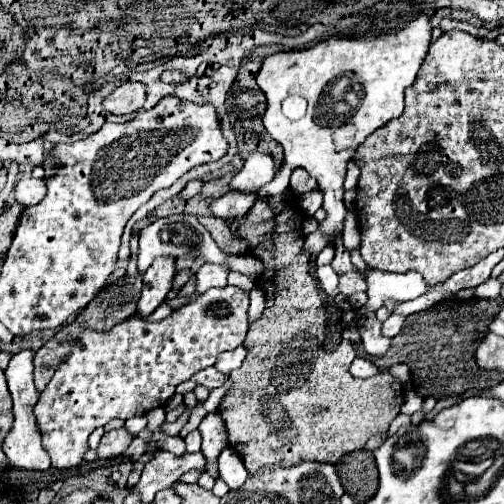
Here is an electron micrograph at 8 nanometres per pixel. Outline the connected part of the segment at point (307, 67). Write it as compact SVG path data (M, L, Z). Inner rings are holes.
M419 15L413 21L403 23L401 27L389 29L387 33L379 31L367 31L361 37L327 37L315 43L309 49L291 49L291 51L277 51L273 55L267 55L261 63L259 73L255 75L257 85L267 97L267 111L263 115L263 125L267 133L283 145L285 149L285 161L279 167L275 179L267 183L263 189L257 191L259 197L265 195L277 195L283 193L289 185L289 177L297 167L303 167L319 185L319 191L323 191L323 209L327 211L327 219L319 225L321 231L331 235L331 243L335 239L335 229L343 229L343 219L345 219L345 203L343 203L343 181L345 181L345 171L347 163L353 159L355 149L363 143L367 135L383 127L387 121L399 117L403 113L403 91L413 85L417 71L429 51L431 45L431 19L427 15ZM289 95L299 95L307 101L307 111L301 119L291 121L289 117L283 115L283 101Z

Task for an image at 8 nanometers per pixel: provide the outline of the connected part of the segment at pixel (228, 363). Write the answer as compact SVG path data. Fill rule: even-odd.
M239 345L239 347L233 349L233 351L223 351L223 353L219 353L215 367L217 367L221 373L229 375L233 369L241 367L243 359L245 359L245 347Z

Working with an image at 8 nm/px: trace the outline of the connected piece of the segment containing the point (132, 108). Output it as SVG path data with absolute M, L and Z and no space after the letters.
M125 83L103 99L103 107L115 115L135 115L145 103L145 89L143 83Z

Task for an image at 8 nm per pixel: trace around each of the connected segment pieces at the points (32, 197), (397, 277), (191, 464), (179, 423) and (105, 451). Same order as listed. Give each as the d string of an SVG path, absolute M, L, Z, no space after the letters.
M31 175L21 177L15 187L15 199L21 205L37 205L47 195L47 185L43 179L35 179Z
M375 271L363 273L367 279L367 295L369 301L365 305L365 311L377 311L387 299L397 301L409 301L417 299L427 291L427 285L419 273L387 273L387 271Z
M159 451L143 469L143 475L139 483L133 487L133 491L139 491L145 503L151 503L155 499L155 493L171 487L179 477L191 469L205 471L207 469L207 459L205 455L199 453L183 453L181 457L169 453L169 451Z
M191 409L191 411L185 411L185 413L183 413L183 415L181 415L179 419L173 423L163 423L163 425L161 425L163 432L169 435L178 435L180 430L187 423L191 413L193 413L193 409Z
M115 429L103 435L99 447L97 447L97 455L101 459L109 459L109 457L119 457L125 453L125 449L129 447L133 435L127 429Z

